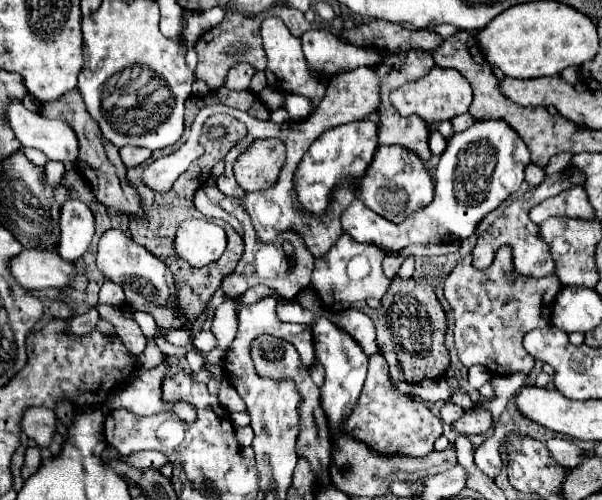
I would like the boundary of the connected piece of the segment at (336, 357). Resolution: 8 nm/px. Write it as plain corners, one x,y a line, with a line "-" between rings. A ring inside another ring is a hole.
308,286
304,288
296,302
304,308
310,310
314,314
314,322
312,322
312,342
314,342
314,354
316,360
324,366
326,370
326,380
322,386
322,408
328,414
328,422
332,426
332,436
340,436
340,418
344,418
344,414
348,414
348,410
352,410
352,406
356,404
356,398
360,396
364,378
366,378
366,368
368,368
368,356
362,352
362,348
358,346
358,342
344,330
340,330
330,318
324,316
324,306
320,302
320,298
316,296
314,288

